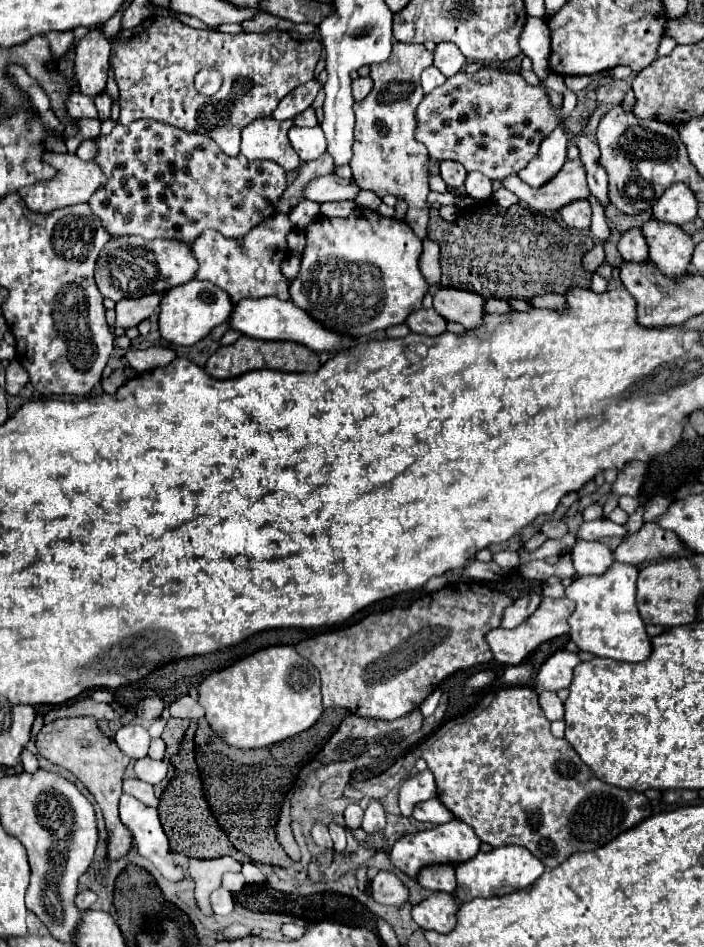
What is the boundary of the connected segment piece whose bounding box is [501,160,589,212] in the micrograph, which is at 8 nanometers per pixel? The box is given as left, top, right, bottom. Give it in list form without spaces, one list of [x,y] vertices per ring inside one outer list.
[[[567,160],[563,170],[559,170],[559,174],[555,174],[555,178],[551,178],[551,182],[547,182],[547,186],[539,186],[539,188],[527,186],[515,174],[503,178],[501,184],[537,212],[559,210],[567,202],[589,196],[585,168],[583,168],[581,160]]]

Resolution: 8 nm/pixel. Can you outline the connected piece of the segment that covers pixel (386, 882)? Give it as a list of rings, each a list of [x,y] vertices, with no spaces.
[[[381,870],[371,880],[371,896],[379,904],[389,904],[389,906],[403,908],[409,902],[409,888],[393,872]]]

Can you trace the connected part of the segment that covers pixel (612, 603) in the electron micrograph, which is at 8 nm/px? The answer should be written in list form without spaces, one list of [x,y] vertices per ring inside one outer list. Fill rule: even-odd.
[[[615,562],[603,576],[585,576],[565,588],[565,596],[577,604],[569,618],[571,640],[579,650],[619,662],[643,662],[651,654],[651,638],[637,614],[635,602],[637,568]]]

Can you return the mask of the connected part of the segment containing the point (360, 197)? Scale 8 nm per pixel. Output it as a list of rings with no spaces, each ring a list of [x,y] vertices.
[[[361,190],[353,202],[355,202],[357,206],[371,208],[371,210],[377,210],[377,208],[379,208],[379,204],[381,204],[381,200],[379,200],[375,194],[371,194],[369,190]]]

